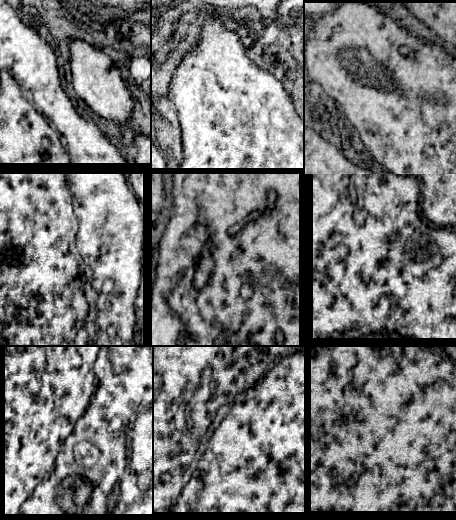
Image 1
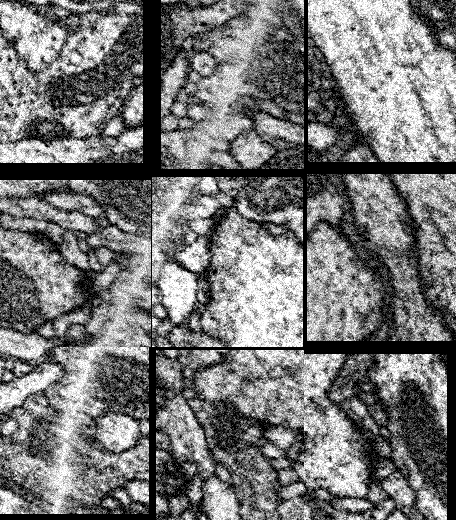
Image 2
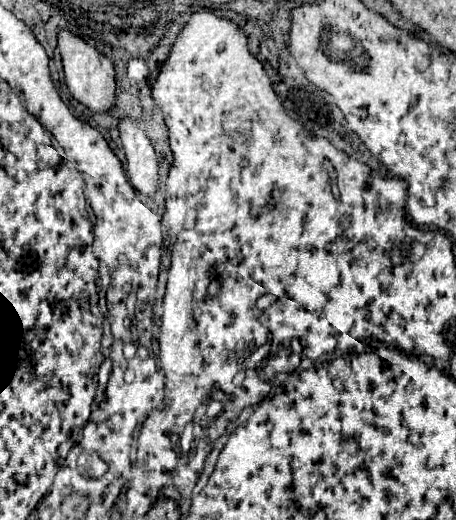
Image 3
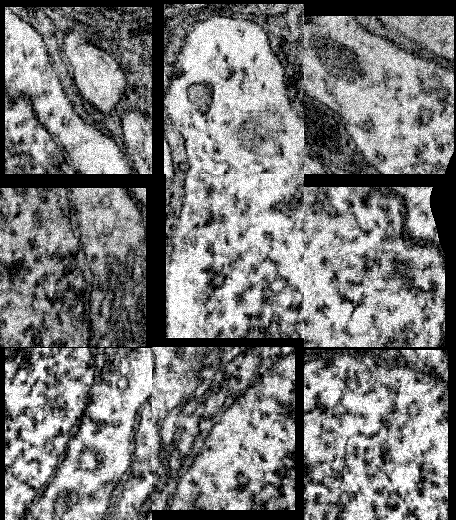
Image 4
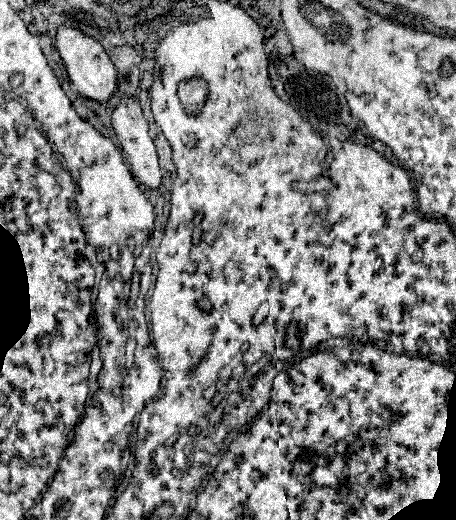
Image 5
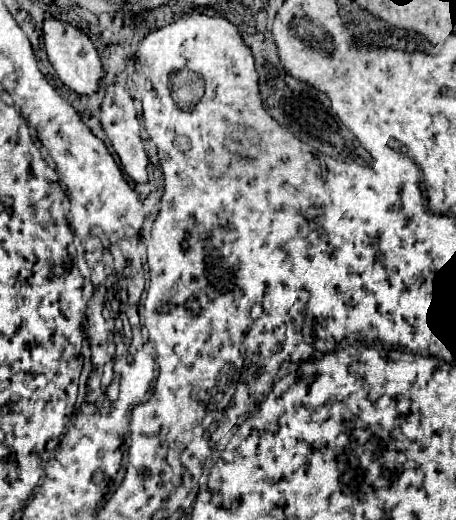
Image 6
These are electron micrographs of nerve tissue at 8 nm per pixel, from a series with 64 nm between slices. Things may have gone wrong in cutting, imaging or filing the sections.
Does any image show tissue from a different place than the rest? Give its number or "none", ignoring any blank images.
2

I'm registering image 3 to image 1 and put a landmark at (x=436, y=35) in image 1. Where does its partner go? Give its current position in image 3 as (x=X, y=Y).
(x=428, y=27)

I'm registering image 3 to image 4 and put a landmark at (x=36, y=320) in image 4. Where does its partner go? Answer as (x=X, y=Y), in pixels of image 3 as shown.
(x=50, y=310)

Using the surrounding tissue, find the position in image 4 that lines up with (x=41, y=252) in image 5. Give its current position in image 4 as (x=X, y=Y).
(x=33, y=257)

